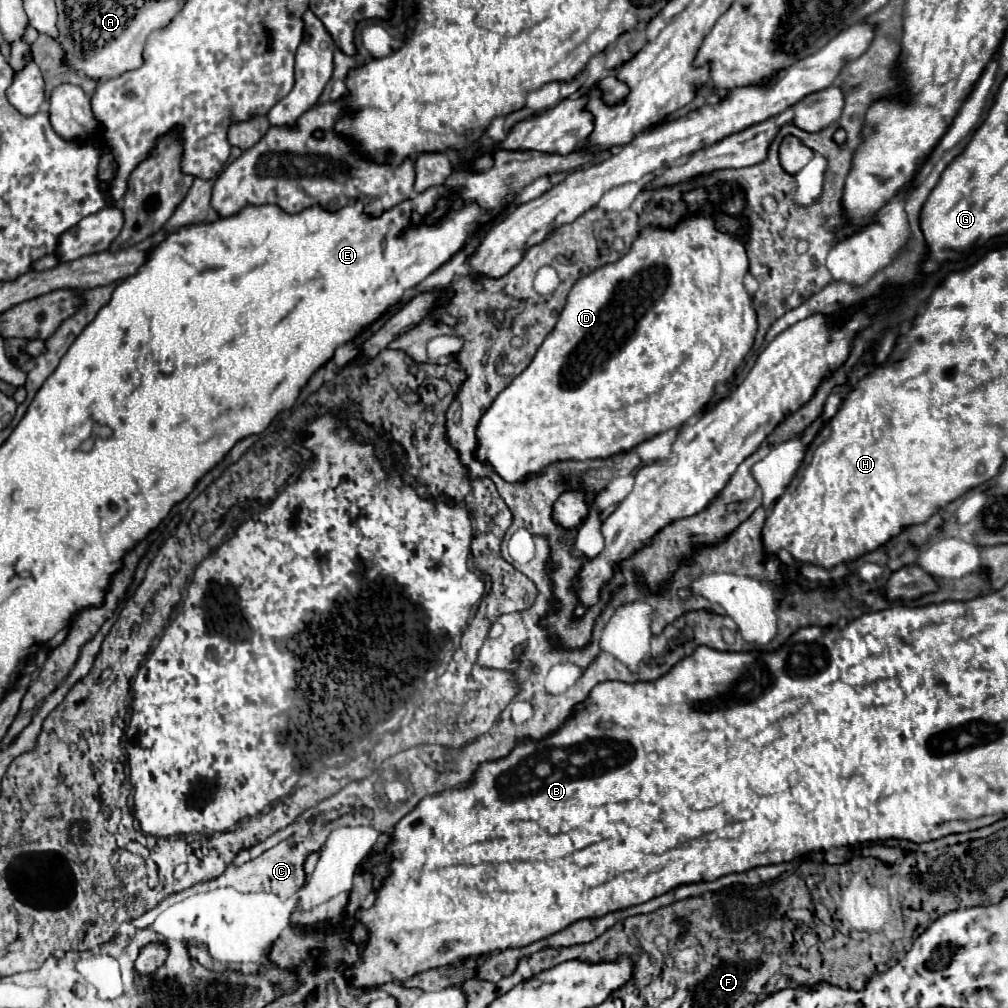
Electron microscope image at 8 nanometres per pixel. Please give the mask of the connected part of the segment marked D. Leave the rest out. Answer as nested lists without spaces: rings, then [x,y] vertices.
[[[690,190],[684,194],[686,204],[690,206],[690,218],[680,222],[674,230],[662,228],[646,228],[636,242],[632,244],[630,252],[622,256],[614,264],[606,264],[592,274],[580,278],[568,294],[568,302],[554,326],[554,330],[546,336],[538,352],[534,354],[530,366],[506,386],[496,400],[492,402],[490,410],[482,416],[478,424],[478,450],[476,458],[490,462],[494,470],[508,482],[520,482],[526,474],[538,474],[538,470],[546,468],[550,462],[556,460],[586,460],[586,458],[610,458],[620,452],[628,452],[636,448],[640,442],[650,440],[670,428],[678,428],[686,424],[692,416],[706,410],[710,400],[716,394],[716,384],[724,384],[734,370],[742,364],[744,356],[750,352],[756,336],[756,314],[752,308],[752,298],[744,290],[744,276],[748,272],[748,258],[742,242],[734,242],[730,234],[722,234],[714,228],[714,220],[710,218],[712,206],[706,198],[706,190]]]

